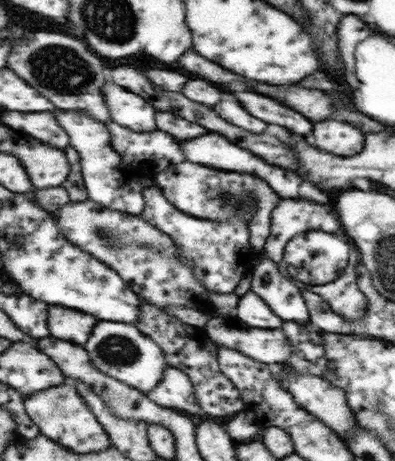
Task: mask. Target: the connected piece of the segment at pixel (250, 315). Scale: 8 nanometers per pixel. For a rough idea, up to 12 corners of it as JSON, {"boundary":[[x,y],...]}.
{"boundary":[[257,293],[237,304],[237,318],[253,328],[281,329],[282,318]]}

